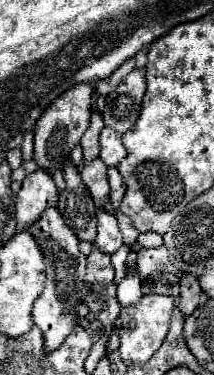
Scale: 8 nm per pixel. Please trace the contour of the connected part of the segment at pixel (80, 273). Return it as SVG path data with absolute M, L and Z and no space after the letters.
M48 207L38 223L30 225L30 235L38 241L38 247L46 261L46 285L44 293L36 299L32 307L32 321L44 333L46 349L52 351L62 345L62 341L72 333L72 327L78 323L76 305L80 303L80 287L86 269L86 255L78 249L78 237L66 225L58 207Z

